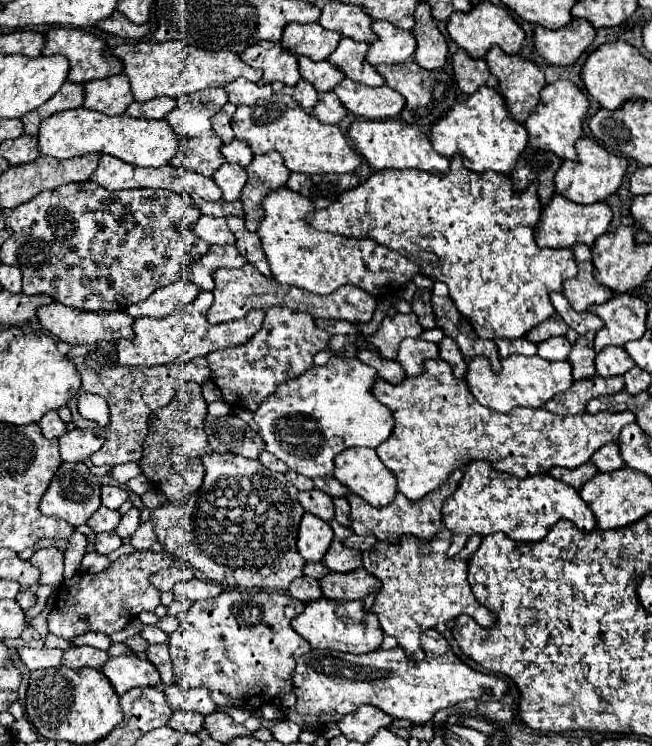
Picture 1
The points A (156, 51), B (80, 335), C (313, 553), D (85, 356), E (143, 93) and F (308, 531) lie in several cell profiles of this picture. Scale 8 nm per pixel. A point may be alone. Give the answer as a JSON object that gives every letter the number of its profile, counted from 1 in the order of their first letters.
{"A":1,"B":2,"C":3,"D":4,"E":1,"F":3}

